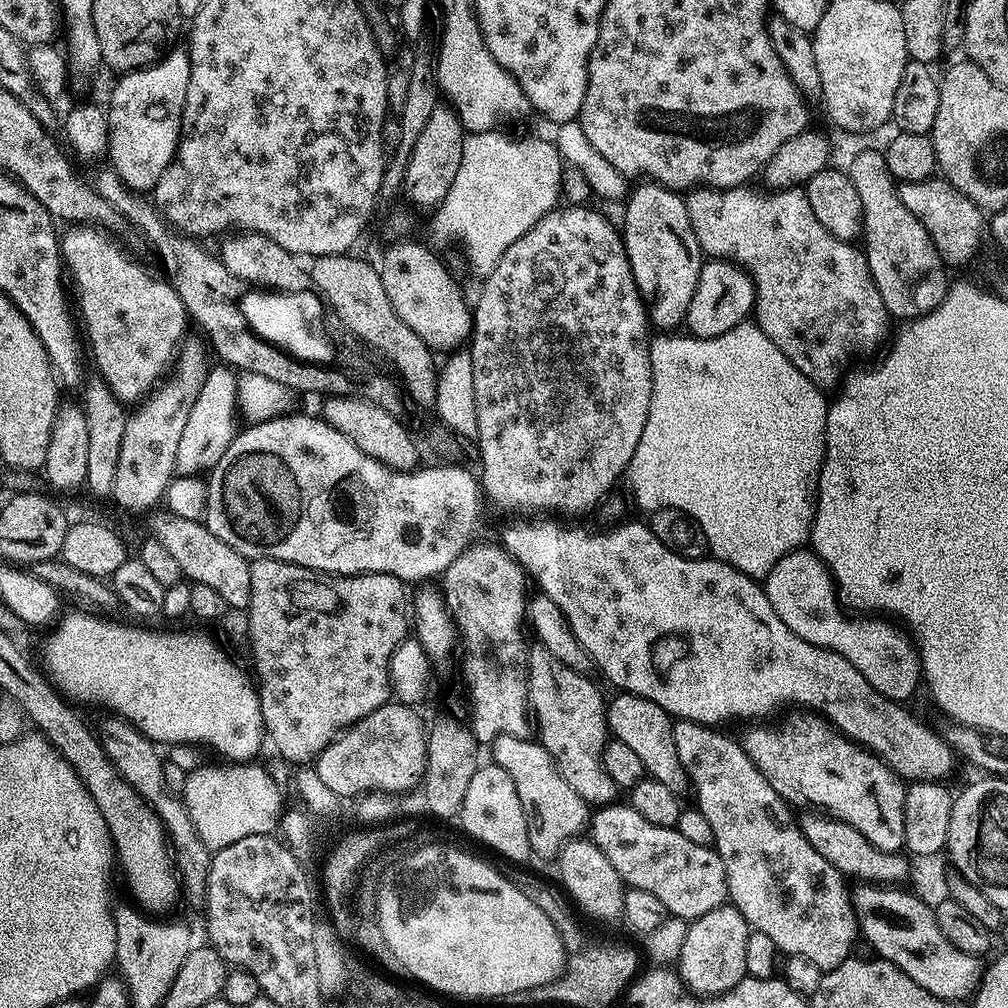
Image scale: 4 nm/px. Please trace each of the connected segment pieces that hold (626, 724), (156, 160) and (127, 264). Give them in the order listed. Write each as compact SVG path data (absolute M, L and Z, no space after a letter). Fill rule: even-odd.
M620 692L613 700L611 697L607 701L606 711L609 733L615 739L626 742L630 750L634 750L634 754L642 761L645 773L651 779L662 782L668 789L678 794L689 791L688 775L682 766L682 761L678 759L678 749L675 748L672 737L674 720L666 710L662 710L662 706L632 692Z
M169 51L160 57L155 64L147 68L137 68L135 72L125 72L112 88L112 97L106 103L108 114L108 150L107 159L112 159L111 171L117 172L122 183L137 194L148 194L153 191L162 178L166 166L176 156L180 144L180 123L186 106L186 86L190 82L190 58L187 51Z
M72 226L67 230L69 232L66 233L65 236L63 233L62 239L60 240L60 254L63 263L66 265L67 273L69 274L70 272L73 280L76 282L76 298L80 302L80 312L88 330L88 340L92 346L92 354L96 358L97 368L95 369L98 371L98 374L103 377L105 382L108 383L114 395L117 396L121 402L129 402L128 400L135 400L135 402L139 401L141 397L143 397L145 393L147 393L149 389L151 389L153 385L165 375L164 367L169 363L167 366L168 368L169 365L173 363L174 357L178 352L178 345L184 340L182 339L184 336L184 327L186 327L187 324L190 324L188 311L184 309L182 298L178 298L176 289L172 287L167 279L159 280L158 277L151 276L146 269L124 256L123 250L112 241L115 239L113 239L109 233L103 230L97 230L92 226Z

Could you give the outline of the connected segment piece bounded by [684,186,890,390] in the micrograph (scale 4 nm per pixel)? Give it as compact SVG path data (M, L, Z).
M697 186L687 193L684 205L686 206L686 214L690 214L690 226L694 230L694 238L698 238L701 253L708 258L731 258L752 279L752 285L756 291L754 322L760 327L762 334L766 334L766 338L770 338L770 342L774 342L774 346L778 346L778 350L782 350L782 354L786 354L786 358L790 358L794 362L794 366L798 366L798 370L802 370L802 374L806 374L806 378L810 378L810 382L814 382L822 390L829 390L828 388L832 387L835 389L841 383L845 373L849 371L849 369L847 370L848 363L855 356L868 356L882 340L889 339L888 323L890 323L890 317L888 311L882 302L882 294L878 294L878 286L870 274L870 266L863 251L855 243L834 238L834 234L830 234L830 230L826 230L826 226L822 226L822 222L818 222L818 218L814 218L814 210L810 210L808 194L803 187L772 190L767 194L769 196L755 192L752 186L738 188Z

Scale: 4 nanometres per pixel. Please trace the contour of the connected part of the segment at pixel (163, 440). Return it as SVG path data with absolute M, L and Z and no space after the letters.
M194 342L185 346L179 349L172 378L163 379L141 401L138 406L141 407L129 415L122 433L122 450L118 450L118 474L114 478L111 499L132 512L155 509L159 505L156 503L165 499L168 483L175 475L183 427L207 376L203 348Z

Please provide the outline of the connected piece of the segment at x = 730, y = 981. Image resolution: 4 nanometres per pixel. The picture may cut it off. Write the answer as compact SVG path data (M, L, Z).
M726 902L685 927L684 941L678 950L678 974L685 987L702 996L720 996L748 976L746 970L746 938L750 929L746 918L731 902Z

